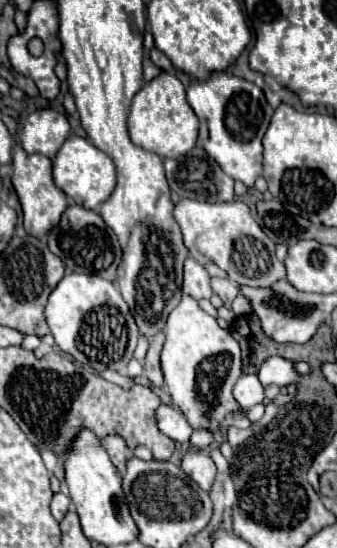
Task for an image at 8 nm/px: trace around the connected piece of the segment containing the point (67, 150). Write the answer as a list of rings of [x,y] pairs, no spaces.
[[[71,134],[53,160],[53,180],[57,188],[61,188],[75,204],[93,210],[105,202],[115,188],[115,164],[87,138]]]

